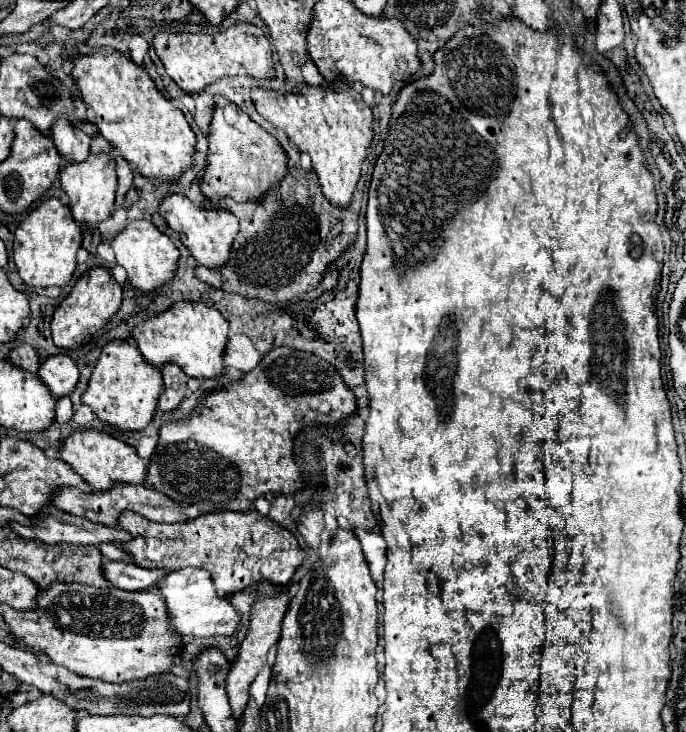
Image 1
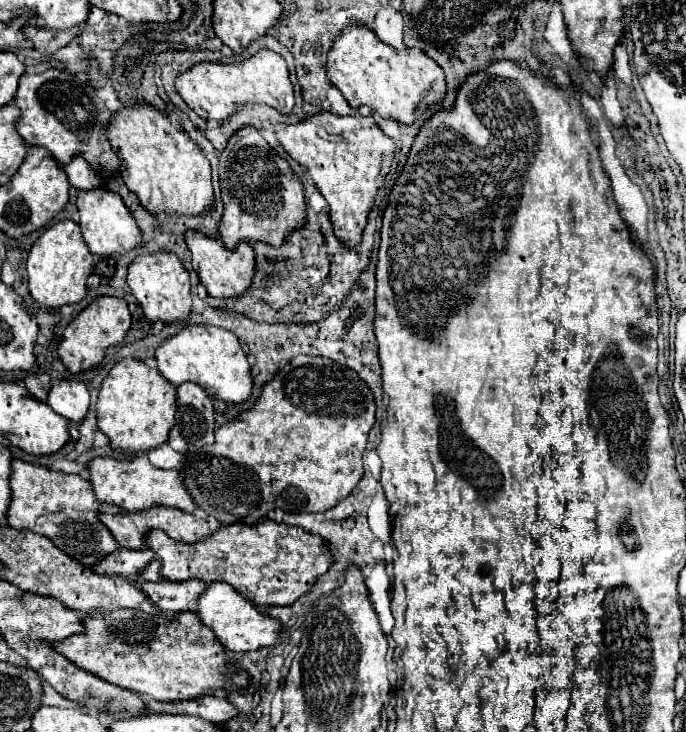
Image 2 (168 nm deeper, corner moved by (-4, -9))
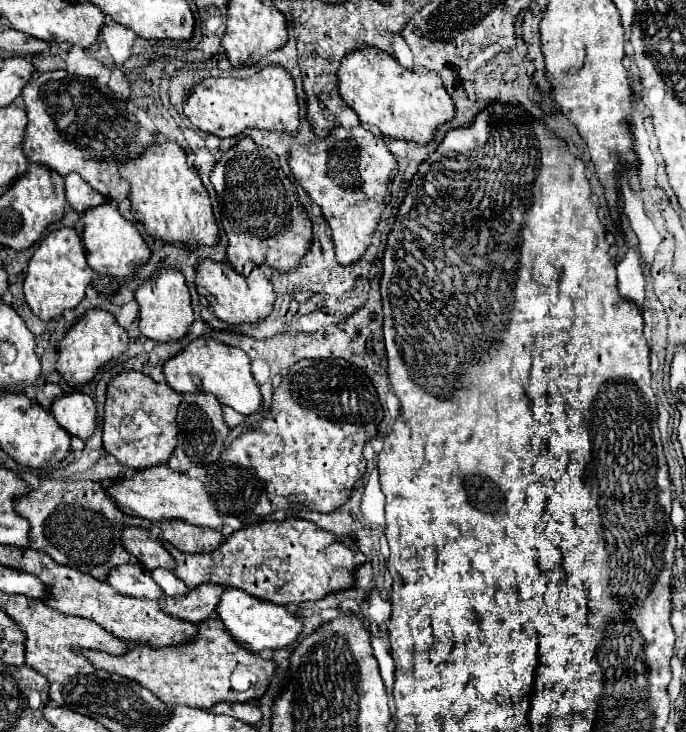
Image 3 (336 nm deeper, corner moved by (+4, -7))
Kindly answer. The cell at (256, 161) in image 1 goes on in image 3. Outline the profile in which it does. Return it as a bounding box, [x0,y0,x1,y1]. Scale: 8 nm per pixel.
[211,137,311,275]

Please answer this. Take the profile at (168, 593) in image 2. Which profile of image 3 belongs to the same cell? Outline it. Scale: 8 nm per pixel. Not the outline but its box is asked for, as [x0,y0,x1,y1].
[161,583,223,623]

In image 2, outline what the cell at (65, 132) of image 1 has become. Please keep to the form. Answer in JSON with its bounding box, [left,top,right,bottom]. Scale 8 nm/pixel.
[65,157,103,191]

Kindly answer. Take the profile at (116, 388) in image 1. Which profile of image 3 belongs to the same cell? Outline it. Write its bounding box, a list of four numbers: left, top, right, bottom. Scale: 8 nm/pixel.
[103,371,181,471]

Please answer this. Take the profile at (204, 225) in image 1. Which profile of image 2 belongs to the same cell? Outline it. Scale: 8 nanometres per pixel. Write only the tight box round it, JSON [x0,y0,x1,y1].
[187,233,257,299]

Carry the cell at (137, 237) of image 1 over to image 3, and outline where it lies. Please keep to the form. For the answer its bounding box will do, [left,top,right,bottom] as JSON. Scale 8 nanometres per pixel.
[135,269,193,341]

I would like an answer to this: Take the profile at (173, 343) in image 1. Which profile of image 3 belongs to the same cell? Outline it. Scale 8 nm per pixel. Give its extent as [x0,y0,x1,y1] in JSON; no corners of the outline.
[163,335,261,415]

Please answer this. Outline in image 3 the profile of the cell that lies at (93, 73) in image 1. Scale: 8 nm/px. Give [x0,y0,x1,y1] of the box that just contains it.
[115,137,219,245]

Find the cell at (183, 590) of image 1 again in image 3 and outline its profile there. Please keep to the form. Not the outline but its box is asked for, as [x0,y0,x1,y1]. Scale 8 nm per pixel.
[215,587,303,653]

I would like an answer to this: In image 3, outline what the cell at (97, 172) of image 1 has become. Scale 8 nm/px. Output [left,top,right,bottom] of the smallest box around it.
[81,201,151,277]

